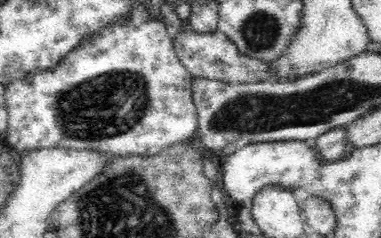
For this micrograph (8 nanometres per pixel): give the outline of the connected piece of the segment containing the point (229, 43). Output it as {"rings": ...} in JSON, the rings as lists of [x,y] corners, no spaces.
{"rings":[[[183,30],[177,34],[174,49],[187,70],[196,78],[206,78],[226,83],[246,83],[264,81],[270,75],[265,62],[258,62],[247,54],[241,54],[239,47],[229,36],[217,30],[213,32],[191,32]]]}

